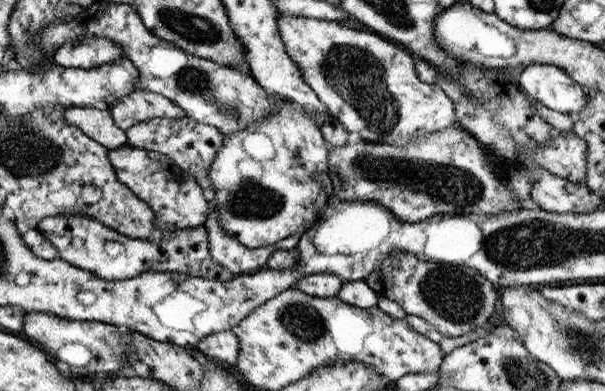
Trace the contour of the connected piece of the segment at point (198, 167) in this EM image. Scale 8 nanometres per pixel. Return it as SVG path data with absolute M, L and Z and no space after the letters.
M152 118L151 121L140 122L139 125L132 126L125 131L127 142L141 149L158 151L167 154L180 168L195 175L198 183L210 194L214 193L213 184L209 177L211 164L214 162L216 154L222 148L225 135L215 127L208 124L184 118Z

